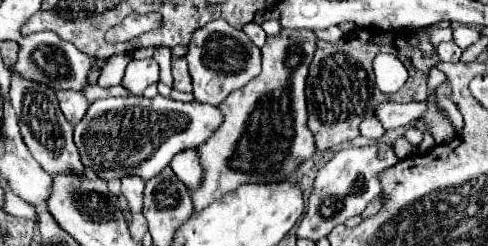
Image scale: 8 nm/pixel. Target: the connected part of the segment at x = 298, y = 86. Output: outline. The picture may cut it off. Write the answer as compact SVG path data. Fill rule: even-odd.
M282 29L278 35L266 39L262 47L262 73L220 103L218 109L224 113L224 123L210 141L196 149L204 169L200 185L192 189L196 213L242 183L288 179L296 167L316 151L314 137L306 127L304 87L318 39L312 31L290 29Z

